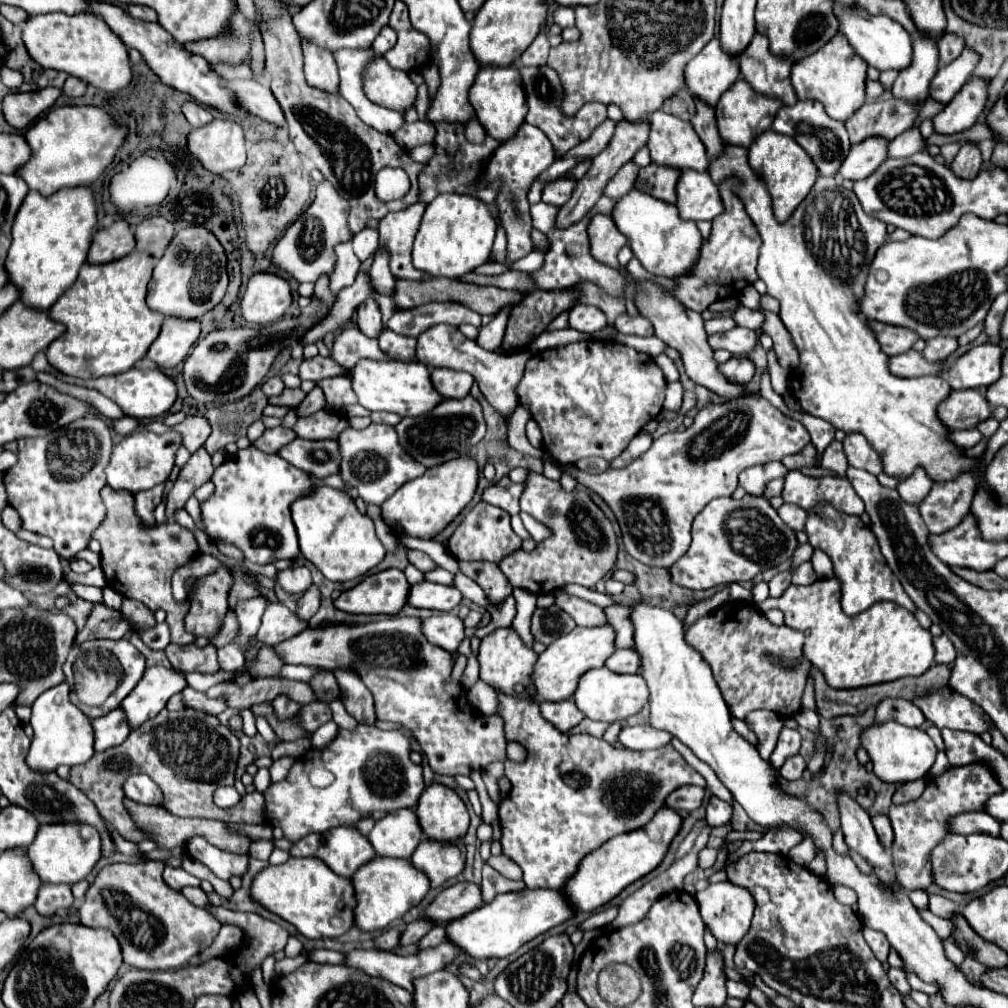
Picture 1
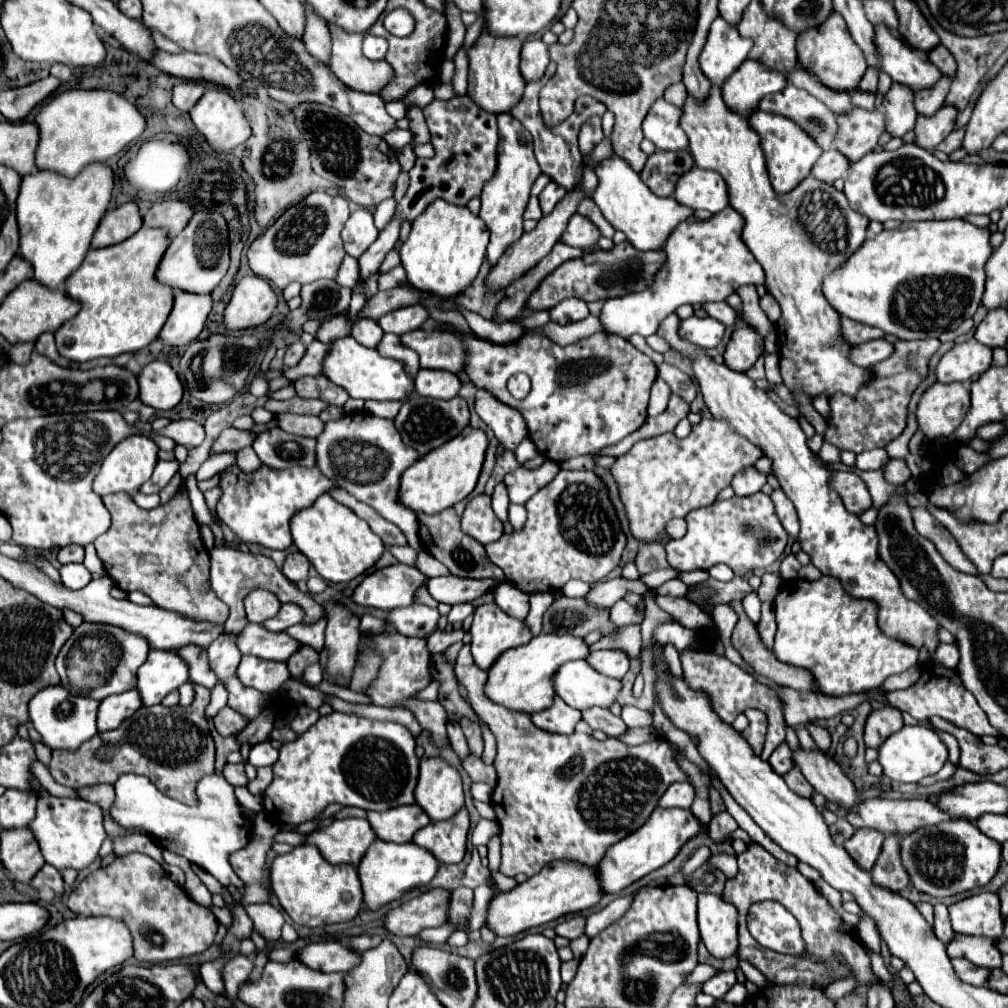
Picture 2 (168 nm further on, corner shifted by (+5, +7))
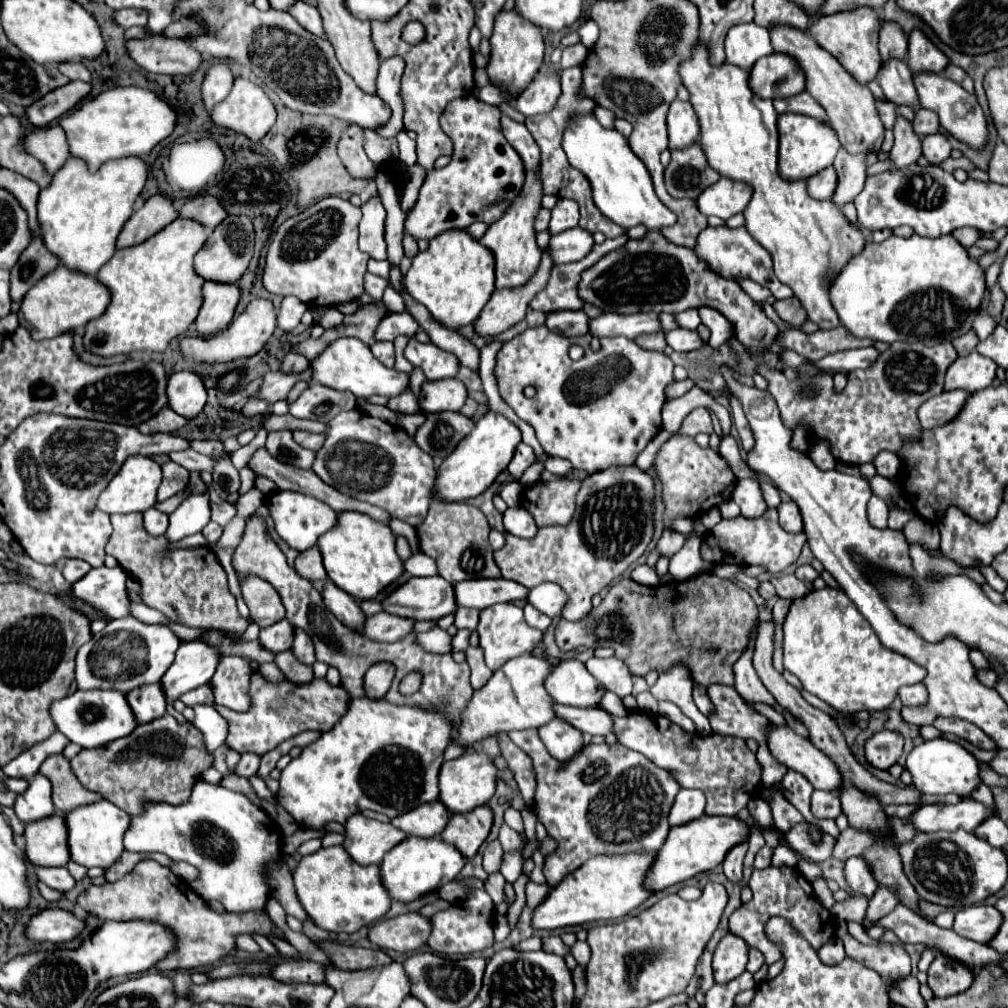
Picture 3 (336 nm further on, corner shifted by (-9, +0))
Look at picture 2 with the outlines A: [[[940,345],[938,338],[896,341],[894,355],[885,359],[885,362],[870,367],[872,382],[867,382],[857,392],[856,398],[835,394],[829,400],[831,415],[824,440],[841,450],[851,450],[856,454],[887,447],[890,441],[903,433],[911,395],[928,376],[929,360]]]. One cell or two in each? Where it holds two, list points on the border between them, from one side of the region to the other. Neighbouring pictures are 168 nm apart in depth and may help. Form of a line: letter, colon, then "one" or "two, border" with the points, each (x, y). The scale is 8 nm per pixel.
A: one

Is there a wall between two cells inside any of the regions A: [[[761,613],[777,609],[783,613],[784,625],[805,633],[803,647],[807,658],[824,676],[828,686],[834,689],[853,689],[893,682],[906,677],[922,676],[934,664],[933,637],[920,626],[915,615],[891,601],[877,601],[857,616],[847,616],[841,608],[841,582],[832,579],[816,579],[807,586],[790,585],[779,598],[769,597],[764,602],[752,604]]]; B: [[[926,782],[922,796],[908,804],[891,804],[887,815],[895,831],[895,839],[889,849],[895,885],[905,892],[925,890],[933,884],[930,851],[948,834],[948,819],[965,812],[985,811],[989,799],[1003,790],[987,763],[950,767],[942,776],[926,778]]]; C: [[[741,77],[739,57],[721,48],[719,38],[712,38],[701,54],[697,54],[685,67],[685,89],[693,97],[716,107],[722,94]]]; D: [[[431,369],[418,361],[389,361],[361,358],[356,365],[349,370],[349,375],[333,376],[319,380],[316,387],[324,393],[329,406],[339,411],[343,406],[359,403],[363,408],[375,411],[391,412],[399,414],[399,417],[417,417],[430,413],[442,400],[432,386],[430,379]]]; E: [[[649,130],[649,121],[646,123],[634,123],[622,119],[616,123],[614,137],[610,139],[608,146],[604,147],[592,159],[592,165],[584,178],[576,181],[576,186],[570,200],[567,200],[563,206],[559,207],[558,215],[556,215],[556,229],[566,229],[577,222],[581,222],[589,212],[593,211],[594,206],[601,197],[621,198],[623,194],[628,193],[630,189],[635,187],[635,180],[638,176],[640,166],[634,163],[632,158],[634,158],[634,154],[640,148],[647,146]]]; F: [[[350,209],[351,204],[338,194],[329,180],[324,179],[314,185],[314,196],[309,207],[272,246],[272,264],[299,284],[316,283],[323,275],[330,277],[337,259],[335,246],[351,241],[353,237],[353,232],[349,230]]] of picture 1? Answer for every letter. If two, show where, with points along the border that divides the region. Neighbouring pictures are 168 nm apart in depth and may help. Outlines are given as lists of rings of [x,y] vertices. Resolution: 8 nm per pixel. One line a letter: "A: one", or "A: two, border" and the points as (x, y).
A: one
B: one
C: one
D: two, border (349, 375), (353, 389), (357, 402)
E: two, border (631, 160), (606, 183), (603, 190), (604, 195)
F: one

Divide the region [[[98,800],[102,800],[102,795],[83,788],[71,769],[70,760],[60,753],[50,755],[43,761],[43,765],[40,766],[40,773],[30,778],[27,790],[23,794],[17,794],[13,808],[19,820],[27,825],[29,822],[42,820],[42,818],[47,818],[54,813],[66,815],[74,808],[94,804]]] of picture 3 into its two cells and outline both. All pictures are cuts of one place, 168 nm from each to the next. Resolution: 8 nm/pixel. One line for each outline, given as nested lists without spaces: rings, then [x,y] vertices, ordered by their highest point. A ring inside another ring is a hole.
[[[62,753],[48,756],[40,766],[40,773],[51,782],[52,802],[59,815],[66,815],[74,808],[102,800],[102,795],[83,788],[71,769],[70,760]]]
[[[42,773],[32,776],[27,790],[23,794],[17,794],[13,808],[15,815],[26,825],[56,813],[49,778]]]

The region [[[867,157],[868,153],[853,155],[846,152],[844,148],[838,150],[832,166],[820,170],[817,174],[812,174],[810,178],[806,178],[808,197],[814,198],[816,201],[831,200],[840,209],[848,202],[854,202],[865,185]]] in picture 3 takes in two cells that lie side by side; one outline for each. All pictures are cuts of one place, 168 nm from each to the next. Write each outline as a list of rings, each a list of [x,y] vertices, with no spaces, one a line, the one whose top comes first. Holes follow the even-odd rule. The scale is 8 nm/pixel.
[[[841,148],[832,168],[836,173],[835,193],[830,200],[840,209],[848,202],[854,202],[866,181],[866,158],[868,153],[849,154]]]
[[[832,166],[820,170],[817,174],[812,174],[806,178],[808,197],[816,201],[830,200],[835,193],[836,173]]]

